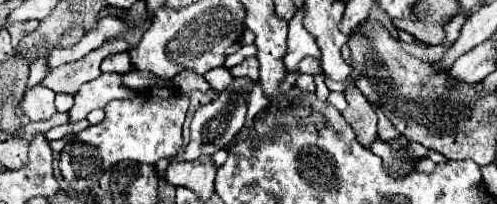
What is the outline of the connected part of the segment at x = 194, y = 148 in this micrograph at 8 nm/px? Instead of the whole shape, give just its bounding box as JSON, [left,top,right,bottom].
[171,78,255,160]

